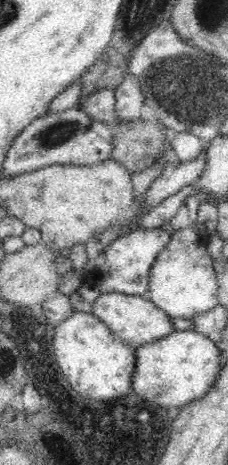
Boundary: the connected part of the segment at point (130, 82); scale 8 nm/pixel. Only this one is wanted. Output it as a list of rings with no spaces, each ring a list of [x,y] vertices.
[[[127,73],[114,91],[117,100],[117,104],[115,104],[117,122],[137,120],[141,116],[141,108],[145,104],[139,79]]]

